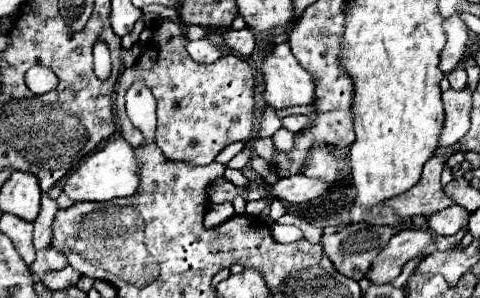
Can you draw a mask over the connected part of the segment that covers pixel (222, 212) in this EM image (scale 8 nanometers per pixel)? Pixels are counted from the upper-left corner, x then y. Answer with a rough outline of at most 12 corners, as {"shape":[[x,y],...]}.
{"shape":[[231,203],[211,205],[205,227],[215,227],[235,217]]}

